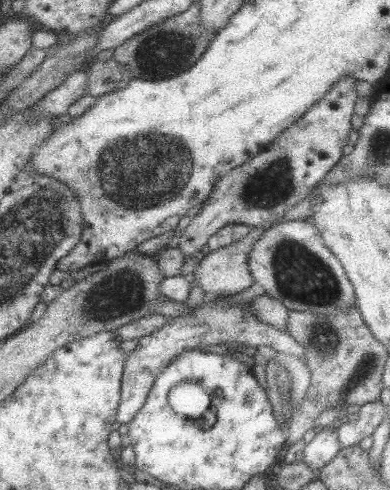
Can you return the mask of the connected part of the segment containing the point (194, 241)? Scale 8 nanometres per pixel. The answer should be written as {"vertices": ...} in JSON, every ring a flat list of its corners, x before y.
{"vertices":[[345,76,333,84,333,88,303,117,284,129,265,149,255,153,253,159,231,170,216,183,198,214,185,230,178,233,175,246,183,255,188,257,201,251,208,239,226,225,259,227,275,223,287,213,287,209,295,207,314,191,343,157,343,147,347,145,348,133,353,129,351,117,355,113,355,101,359,97,355,81,353,76]]}

